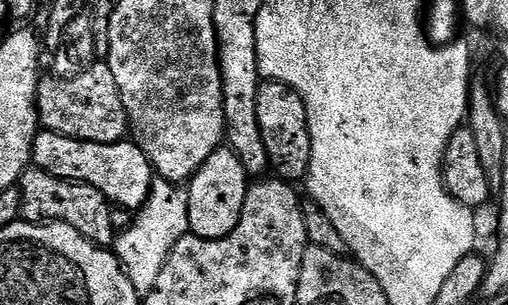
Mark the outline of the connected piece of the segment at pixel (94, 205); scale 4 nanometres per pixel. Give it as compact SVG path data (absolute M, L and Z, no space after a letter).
M29 166L20 175L18 187L22 198L20 215L27 223L59 222L68 224L94 244L108 246L113 243L114 231L110 226L113 205L109 204L101 192L94 190L94 186L77 184L75 180L54 178L50 174L46 174L41 168Z

